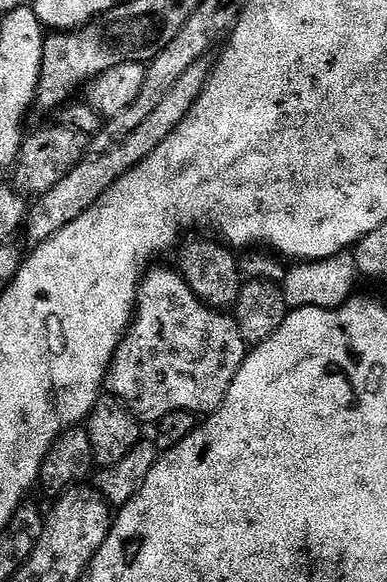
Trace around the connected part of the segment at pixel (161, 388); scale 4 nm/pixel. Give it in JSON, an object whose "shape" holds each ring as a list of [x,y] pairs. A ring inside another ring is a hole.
{"shape":[[[156,268],[146,271],[141,287],[137,289],[135,319],[113,355],[104,387],[126,405],[130,412],[141,418],[146,416],[150,422],[161,420],[172,412],[212,414],[225,401],[227,390],[239,366],[245,361],[246,342],[232,315],[206,307],[176,271]]]}

